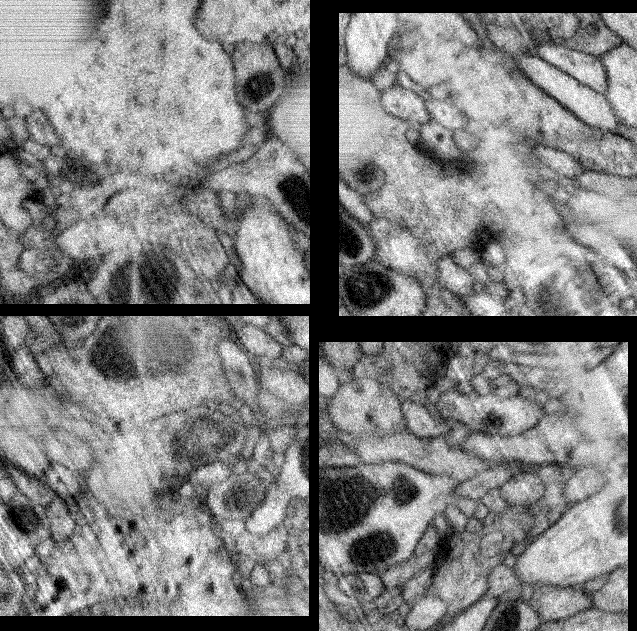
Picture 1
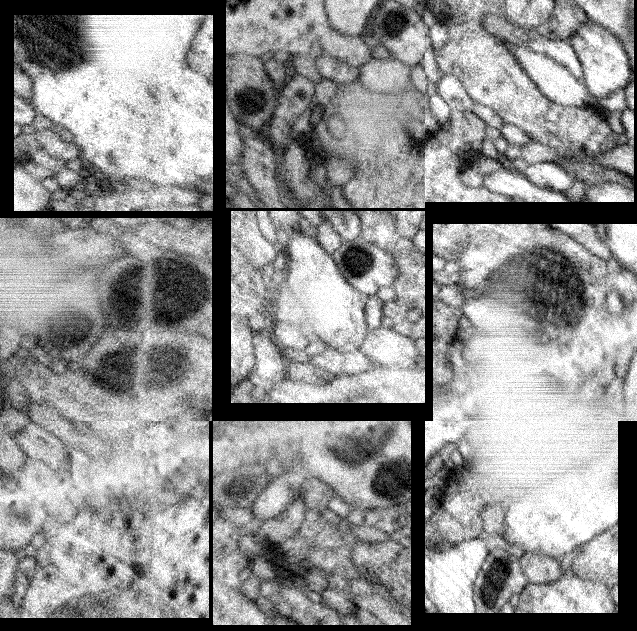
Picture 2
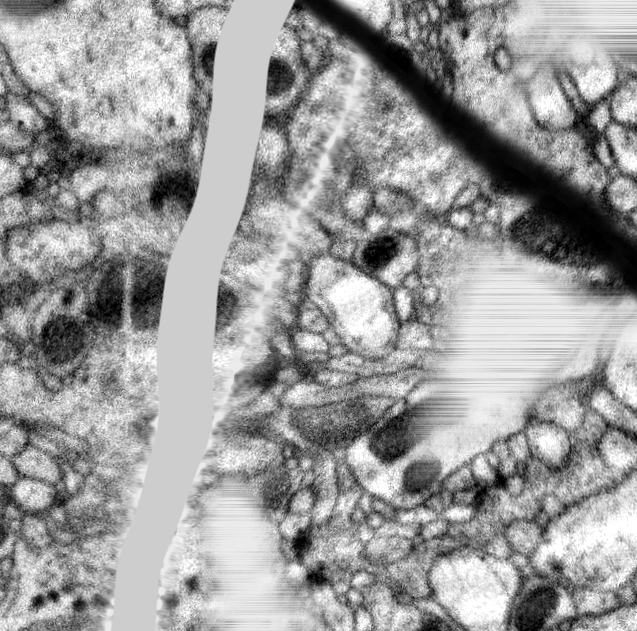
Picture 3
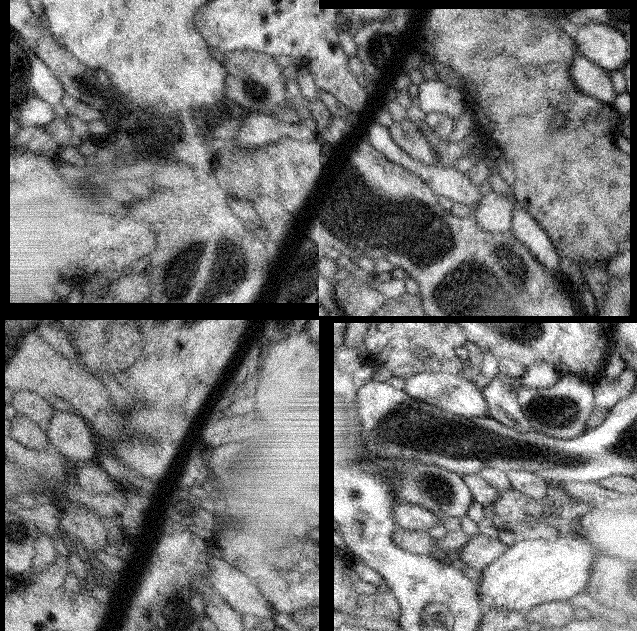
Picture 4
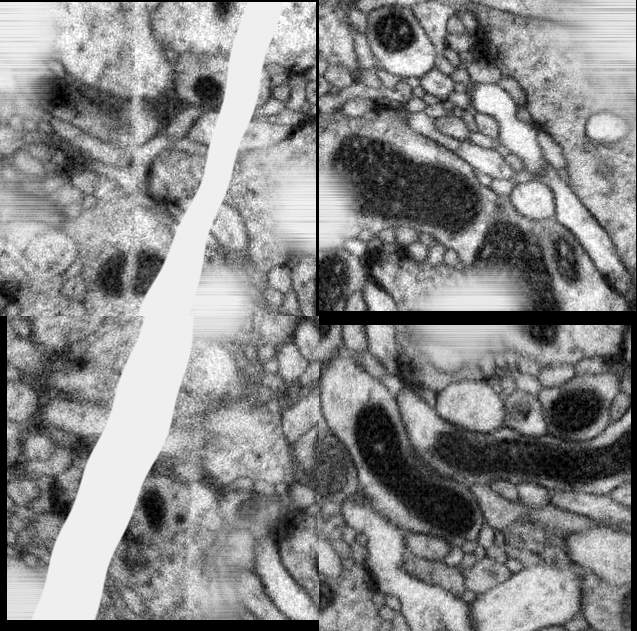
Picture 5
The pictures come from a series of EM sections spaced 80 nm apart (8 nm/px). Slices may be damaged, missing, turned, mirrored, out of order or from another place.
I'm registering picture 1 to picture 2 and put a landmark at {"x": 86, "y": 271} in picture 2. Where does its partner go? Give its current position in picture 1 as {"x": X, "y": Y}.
{"x": 86, "y": 266}

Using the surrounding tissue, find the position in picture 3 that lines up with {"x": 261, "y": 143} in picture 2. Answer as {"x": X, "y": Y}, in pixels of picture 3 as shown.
{"x": 277, "y": 137}

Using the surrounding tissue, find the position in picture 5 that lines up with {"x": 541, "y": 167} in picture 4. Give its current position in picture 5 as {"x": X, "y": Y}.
{"x": 590, "y": 164}

